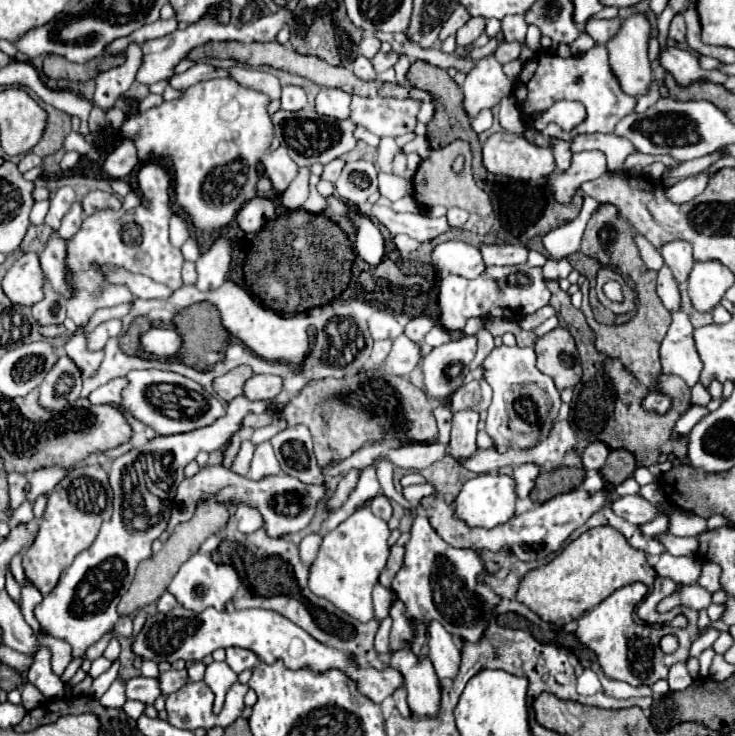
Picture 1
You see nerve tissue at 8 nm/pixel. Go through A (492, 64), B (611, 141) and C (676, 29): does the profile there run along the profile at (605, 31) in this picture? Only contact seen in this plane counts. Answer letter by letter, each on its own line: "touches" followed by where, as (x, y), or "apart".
A: apart
B: apart
C: apart

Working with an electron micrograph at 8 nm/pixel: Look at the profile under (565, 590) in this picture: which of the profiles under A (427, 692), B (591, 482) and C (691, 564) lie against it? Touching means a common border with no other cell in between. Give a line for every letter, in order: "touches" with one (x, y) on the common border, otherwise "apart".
A: apart
B: apart
C: touches (653, 567)

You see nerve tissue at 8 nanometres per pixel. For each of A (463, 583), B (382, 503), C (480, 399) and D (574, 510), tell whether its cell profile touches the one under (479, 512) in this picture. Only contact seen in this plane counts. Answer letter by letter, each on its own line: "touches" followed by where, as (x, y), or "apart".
A: apart
B: apart
C: apart
D: touches (476, 526)

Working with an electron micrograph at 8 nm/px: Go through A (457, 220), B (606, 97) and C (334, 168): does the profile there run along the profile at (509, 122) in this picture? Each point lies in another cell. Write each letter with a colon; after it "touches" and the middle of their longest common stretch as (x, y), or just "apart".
A: apart
B: touches (517, 104)
C: apart

